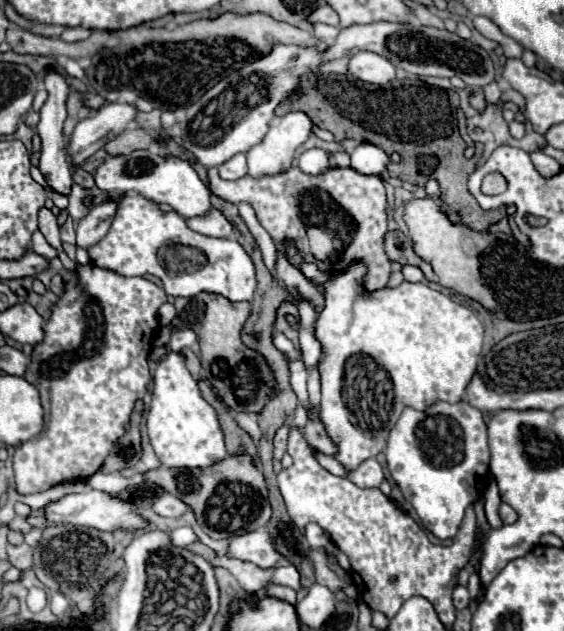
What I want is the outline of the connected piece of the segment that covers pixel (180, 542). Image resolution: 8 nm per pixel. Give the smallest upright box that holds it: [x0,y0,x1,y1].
[170,526,198,546]

